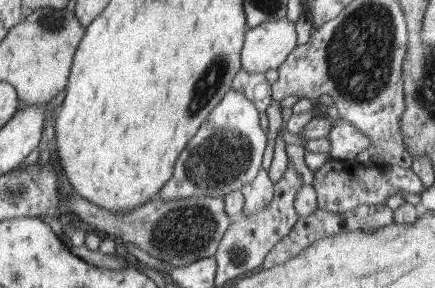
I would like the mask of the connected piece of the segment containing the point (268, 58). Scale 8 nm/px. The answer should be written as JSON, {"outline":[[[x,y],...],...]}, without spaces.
{"outline":[[[286,18],[248,28],[241,48],[242,68],[251,74],[278,69],[287,61],[297,41],[295,25]]]}

